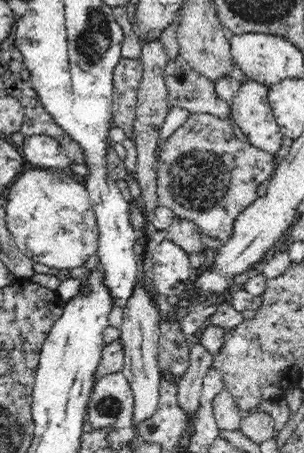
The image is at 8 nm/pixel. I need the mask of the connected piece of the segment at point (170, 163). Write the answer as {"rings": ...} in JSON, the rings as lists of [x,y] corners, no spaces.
{"rings":[[[193,113],[188,122],[158,146],[156,193],[160,205],[171,208],[177,218],[194,222],[201,235],[229,239],[235,220],[259,194],[259,186],[278,168],[275,156],[235,136],[226,118]]]}

